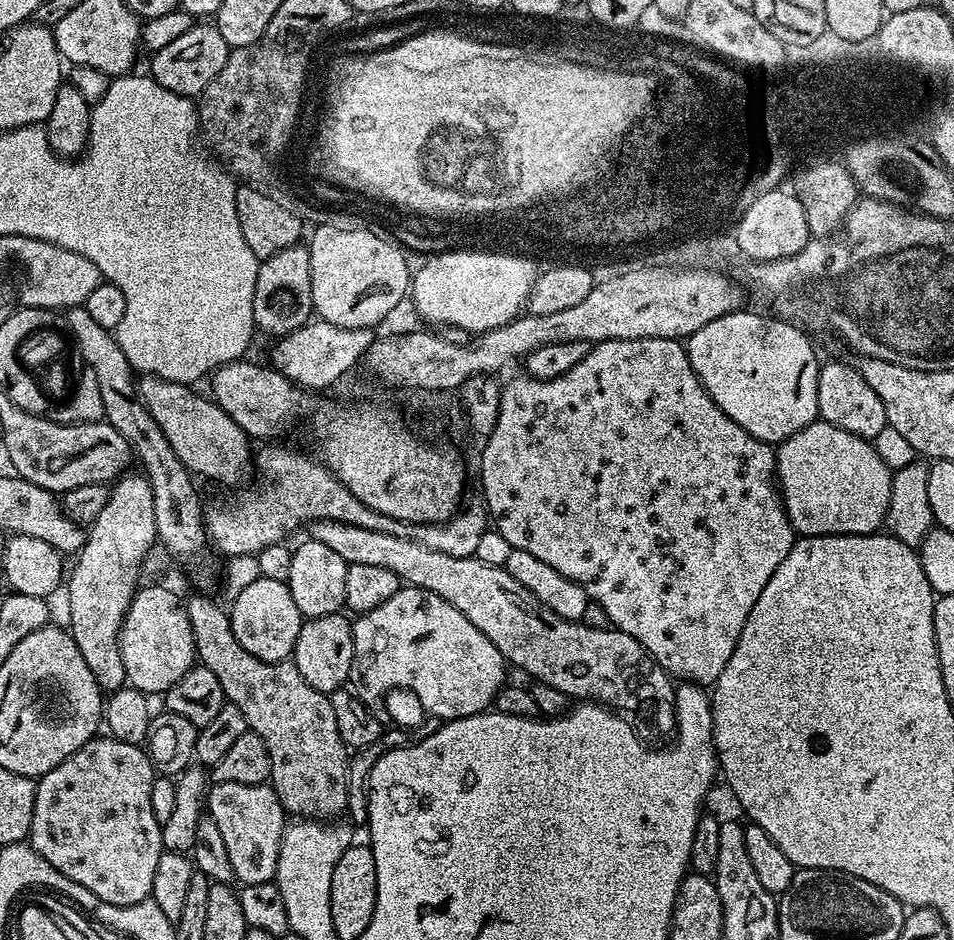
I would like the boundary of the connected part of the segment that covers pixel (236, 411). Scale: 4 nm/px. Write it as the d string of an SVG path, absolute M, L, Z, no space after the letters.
M248 358L233 360L231 364L224 364L211 373L212 380L211 399L216 401L218 407L226 410L238 426L249 438L268 436L280 420L296 420L304 416L312 408L312 400L305 389L287 380L280 372L271 366L263 368L260 364L251 364Z

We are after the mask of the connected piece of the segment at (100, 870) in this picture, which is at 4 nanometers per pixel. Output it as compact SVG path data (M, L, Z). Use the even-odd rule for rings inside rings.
M107 734L87 740L78 751L70 754L70 758L36 780L30 837L32 849L40 852L54 870L66 874L70 882L86 886L86 890L102 902L134 906L134 902L149 899L154 886L154 870L158 870L158 858L165 851L161 824L154 818L150 806L150 790L157 775L152 760L141 745L118 742Z

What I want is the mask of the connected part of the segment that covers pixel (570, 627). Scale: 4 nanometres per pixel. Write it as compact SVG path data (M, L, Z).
M314 520L310 525L311 539L322 542L330 550L334 550L348 564L365 566L386 566L386 570L398 574L405 585L414 588L425 588L438 598L446 598L454 610L462 610L494 646L504 655L505 661L516 668L521 668L533 681L554 686L554 690L562 690L569 698L580 702L595 702L630 717L630 723L645 742L660 742L663 736L672 736L676 730L676 709L674 707L674 684L667 672L648 655L648 651L630 634L617 632L609 626L606 629L591 628L579 620L558 618L552 610L542 606L522 582L518 582L508 571L494 566L486 566L486 562L478 562L475 556L453 558L450 554L441 554L438 550L430 550L418 542L410 542L410 538L398 538L394 534L382 534L378 530L366 530L366 526L350 526L344 522L333 520Z

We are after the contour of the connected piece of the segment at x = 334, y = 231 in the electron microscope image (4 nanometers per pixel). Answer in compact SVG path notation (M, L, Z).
M318 224L311 229L312 237L307 237L306 247L310 254L310 290L312 307L321 320L343 328L375 329L400 303L405 303L410 292L410 268L405 249L393 242L387 235L379 236L368 232L367 227L357 231L339 229L333 225Z

